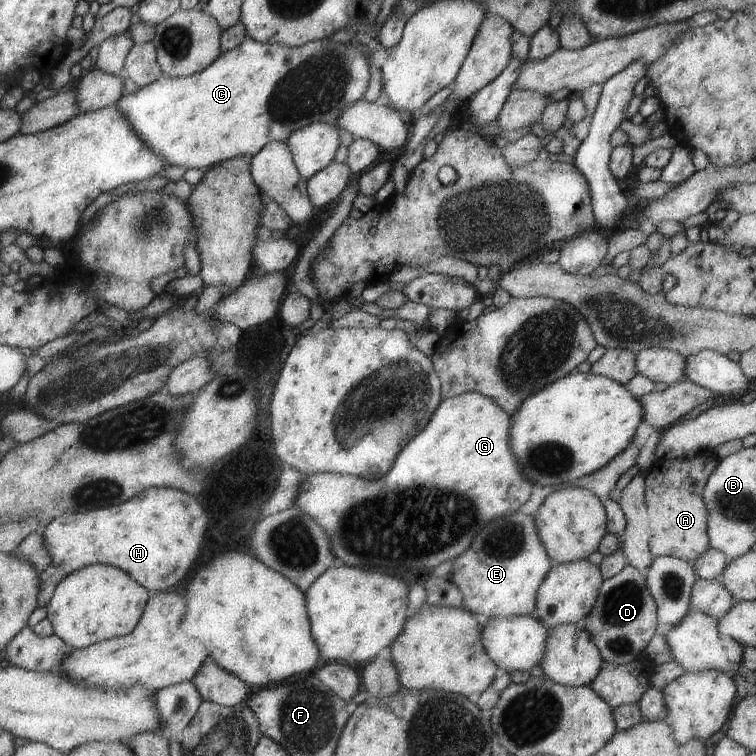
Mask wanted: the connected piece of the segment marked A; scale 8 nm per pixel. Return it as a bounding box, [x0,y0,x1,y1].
[645,451,719,563]

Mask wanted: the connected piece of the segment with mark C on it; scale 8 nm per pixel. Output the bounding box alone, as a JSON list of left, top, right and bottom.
[115,36,370,170]

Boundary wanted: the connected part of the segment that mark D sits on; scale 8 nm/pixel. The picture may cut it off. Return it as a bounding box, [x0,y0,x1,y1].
[584,565,658,665]

